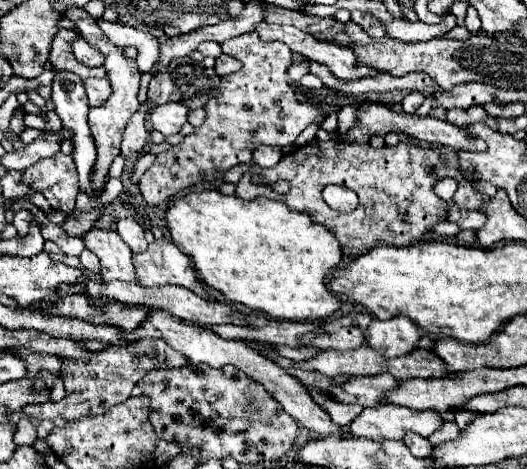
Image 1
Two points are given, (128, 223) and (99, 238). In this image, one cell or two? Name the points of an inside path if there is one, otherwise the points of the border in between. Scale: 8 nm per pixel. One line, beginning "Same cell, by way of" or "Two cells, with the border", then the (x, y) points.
Two cells, with the border (114, 228), (122, 237), (122, 240), (128, 244), (133, 255)

